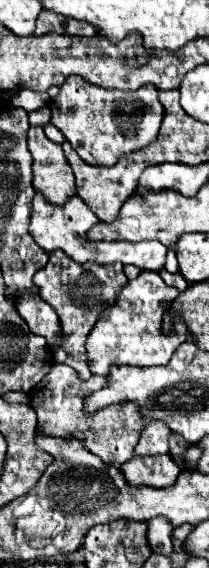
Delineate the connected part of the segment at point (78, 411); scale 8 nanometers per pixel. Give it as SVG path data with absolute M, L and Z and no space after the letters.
M54 363L50 373L32 389L32 407L38 413L38 429L44 435L56 437L76 437L84 441L84 447L98 455L106 465L120 467L128 459L132 459L132 451L140 439L142 429L142 415L140 407L134 403L118 403L112 407L104 407L96 411L96 415L88 415L84 411L84 399L104 387L102 375L92 375L90 379L80 379L76 371L64 363Z

